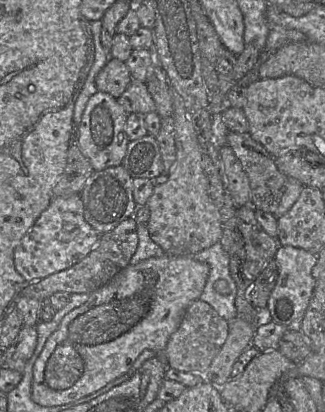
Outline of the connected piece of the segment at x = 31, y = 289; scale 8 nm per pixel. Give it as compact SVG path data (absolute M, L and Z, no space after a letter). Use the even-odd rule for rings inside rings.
M134 217L123 220L113 230L100 235L97 245L84 259L68 269L28 283L22 291L22 295L44 301L57 292L91 294L108 283L130 263L138 247L137 227L138 224Z

